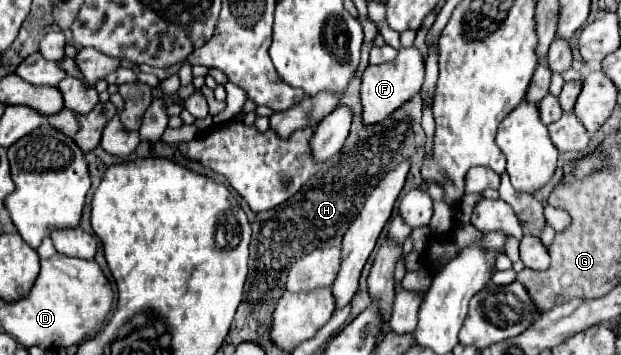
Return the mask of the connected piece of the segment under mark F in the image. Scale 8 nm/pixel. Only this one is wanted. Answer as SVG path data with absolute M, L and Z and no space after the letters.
M415 46L401 48L395 62L387 62L385 66L369 66L363 72L363 84L361 84L361 104L363 104L363 124L373 126L381 124L387 116L391 116L397 108L401 108L405 102L409 102L423 84L425 64L421 60L421 54Z

